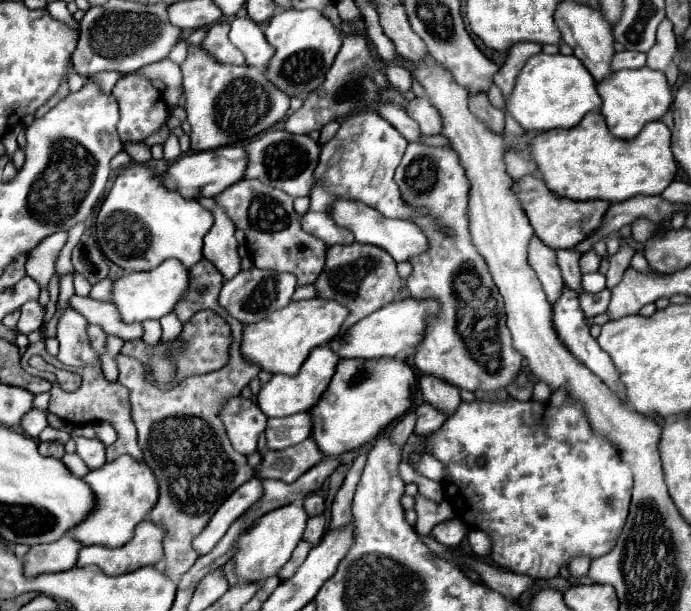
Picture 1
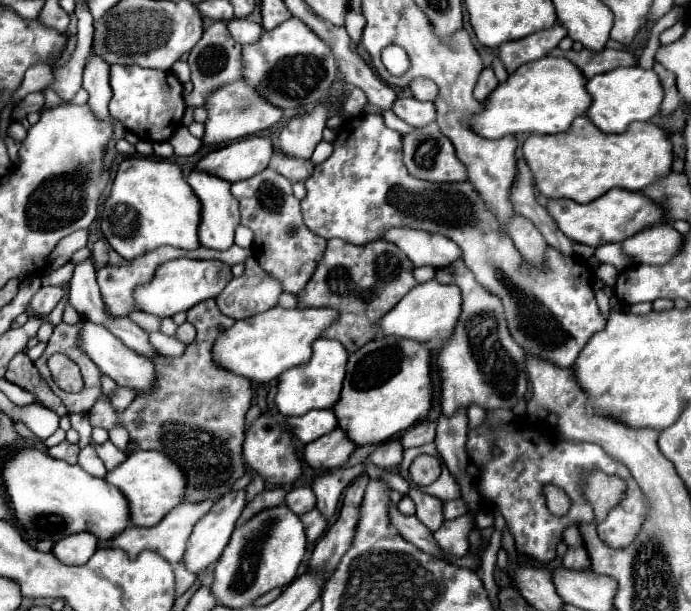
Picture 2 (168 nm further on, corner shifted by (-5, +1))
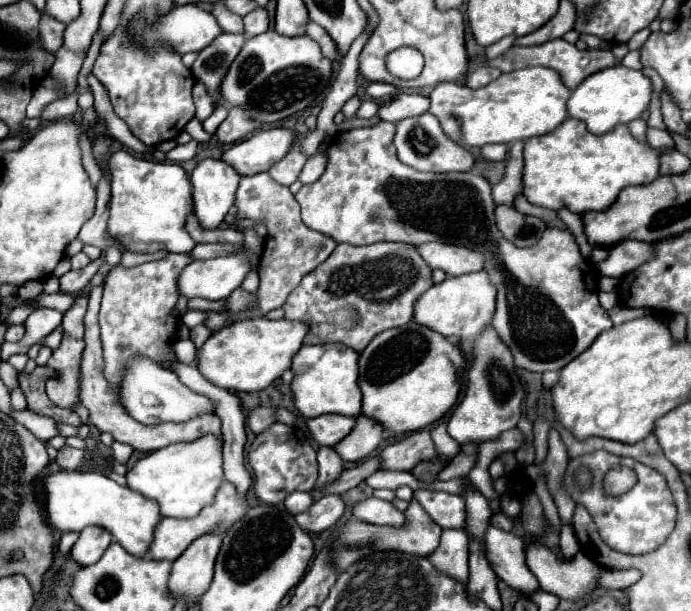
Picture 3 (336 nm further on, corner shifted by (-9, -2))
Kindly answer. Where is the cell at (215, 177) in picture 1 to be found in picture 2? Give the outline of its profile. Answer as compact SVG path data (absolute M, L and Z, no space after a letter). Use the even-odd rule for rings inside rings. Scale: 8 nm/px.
M245 137L207 153L195 165L195 169L207 171L209 175L235 183L263 171L271 155L273 155L271 137Z

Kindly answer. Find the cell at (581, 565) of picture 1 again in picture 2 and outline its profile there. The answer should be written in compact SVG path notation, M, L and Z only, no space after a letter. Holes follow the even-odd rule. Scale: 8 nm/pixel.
M571 525L571 527L567 527L567 529L565 529L563 539L565 539L565 543L567 543L567 547L569 547L569 549L583 547L583 537L581 537L581 533L579 533L579 529L577 529L575 525Z

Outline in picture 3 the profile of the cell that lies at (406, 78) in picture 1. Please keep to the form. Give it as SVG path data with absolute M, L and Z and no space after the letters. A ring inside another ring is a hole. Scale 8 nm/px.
M537 66L501 74L495 82L471 90L469 86L443 82L429 94L429 112L437 116L443 132L459 146L479 148L485 144L511 144L553 132L567 118L567 100L571 90L563 86L555 70Z

